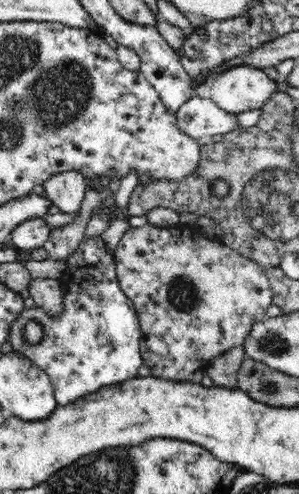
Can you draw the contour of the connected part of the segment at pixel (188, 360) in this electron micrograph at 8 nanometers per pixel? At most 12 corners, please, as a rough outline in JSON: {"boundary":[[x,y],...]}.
{"boundary":[[198,227],[129,228],[117,283],[150,374],[187,381],[273,304]]}

